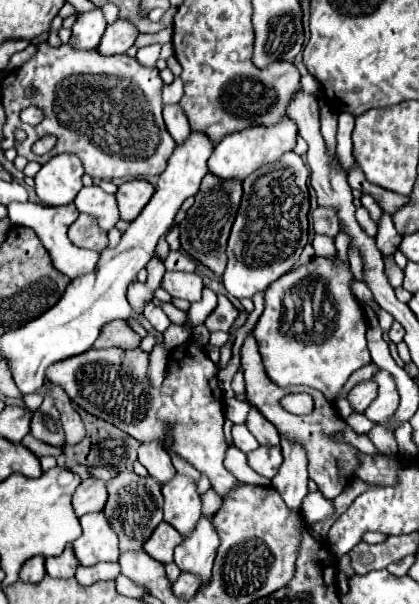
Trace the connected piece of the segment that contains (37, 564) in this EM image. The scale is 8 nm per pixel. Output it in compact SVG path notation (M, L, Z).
M34 556L34 558L30 558L28 562L24 562L18 578L20 578L22 582L32 582L32 584L36 584L36 582L40 582L44 576L46 576L44 558L42 558L42 556Z

